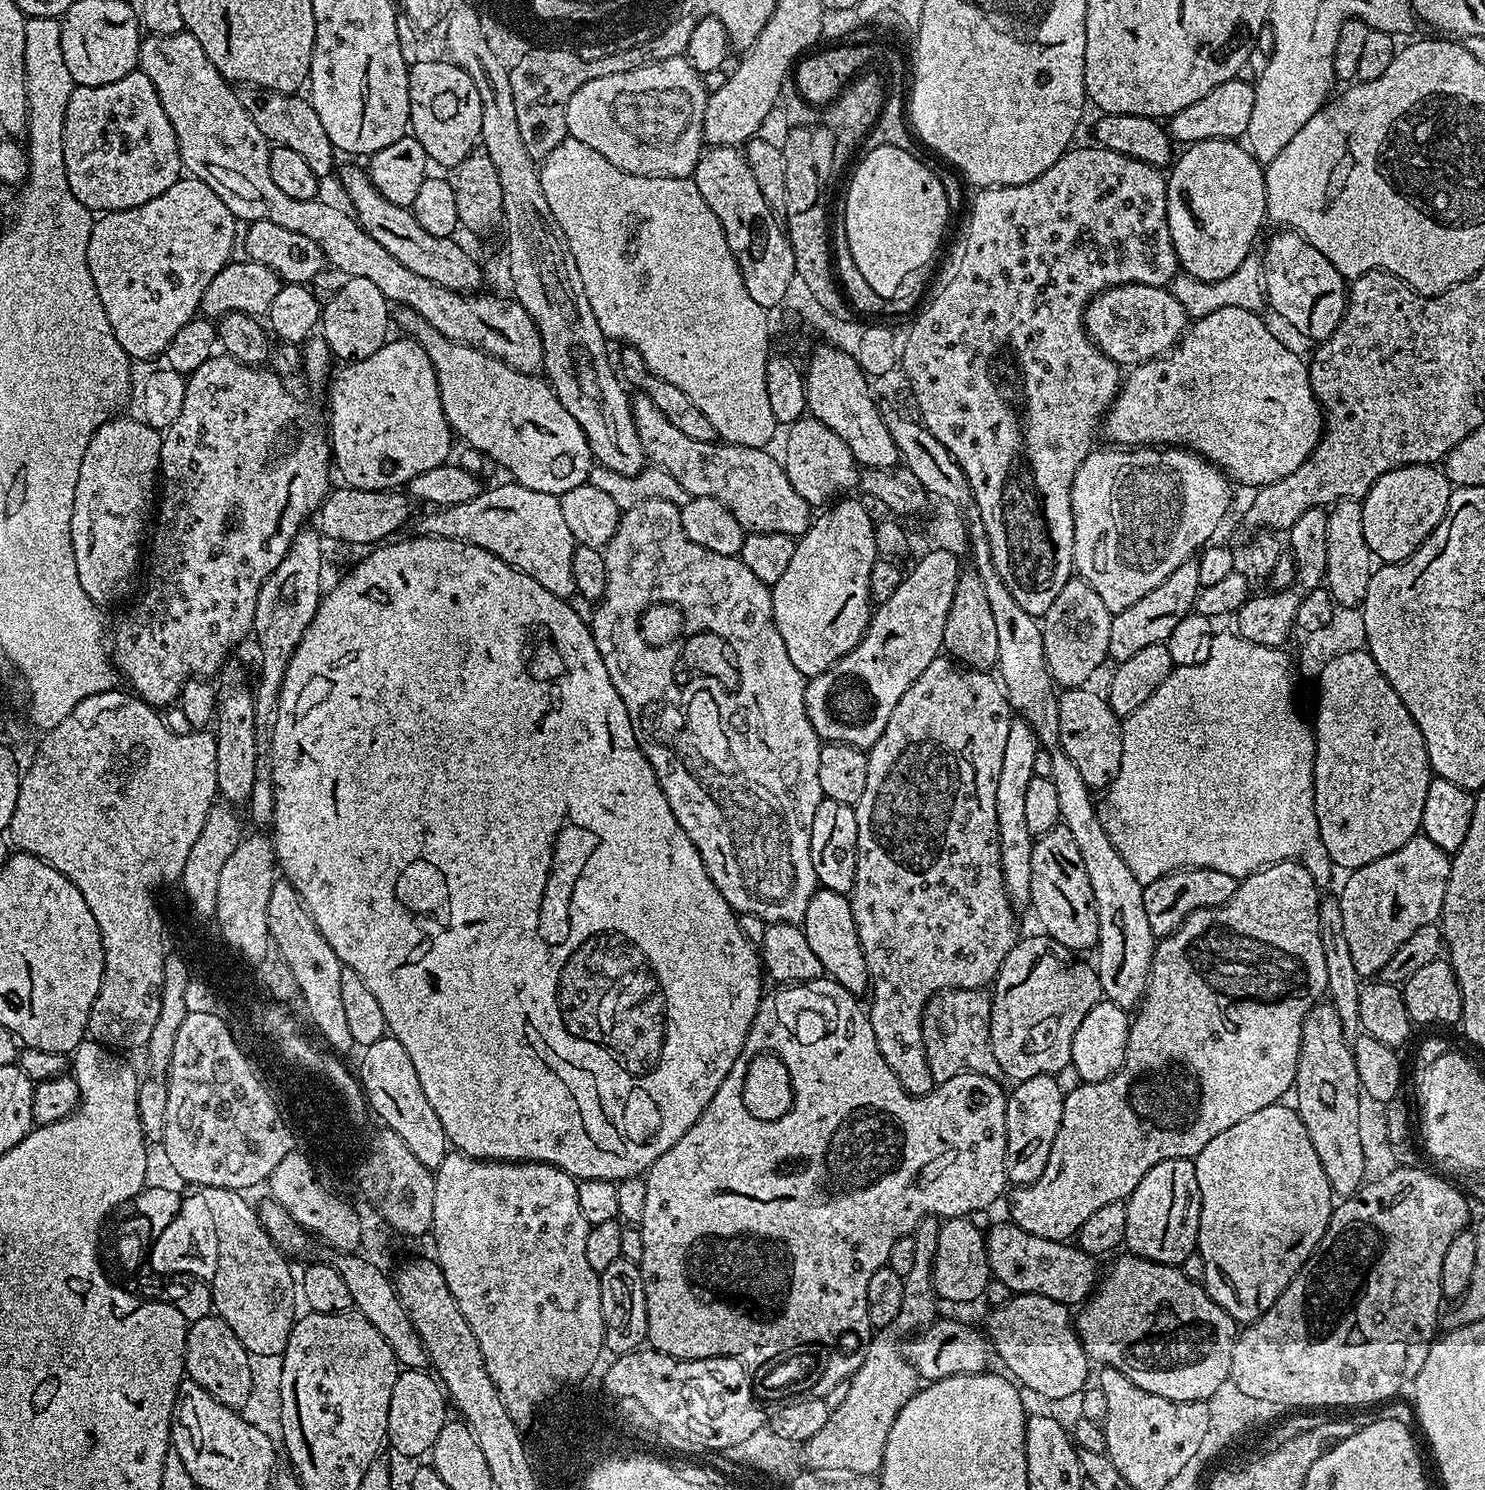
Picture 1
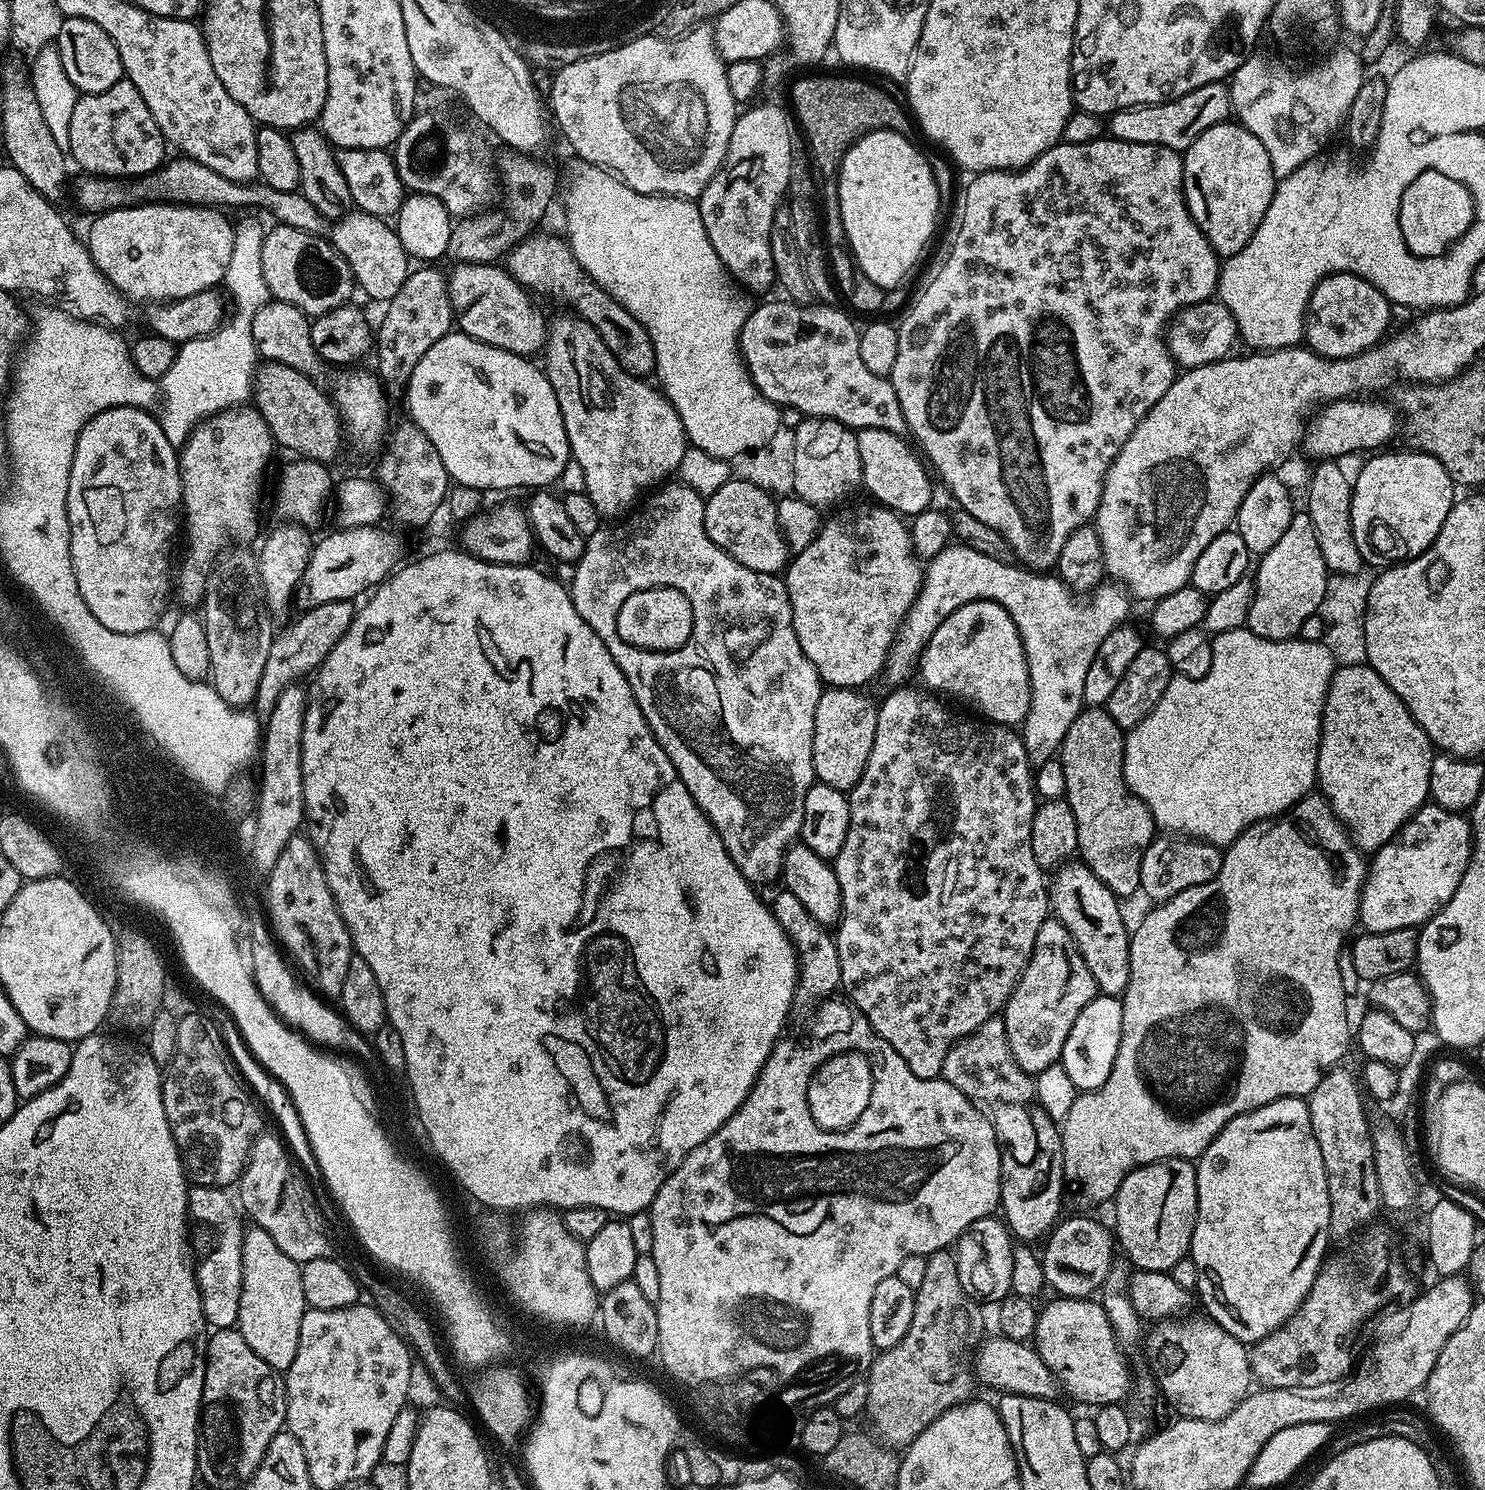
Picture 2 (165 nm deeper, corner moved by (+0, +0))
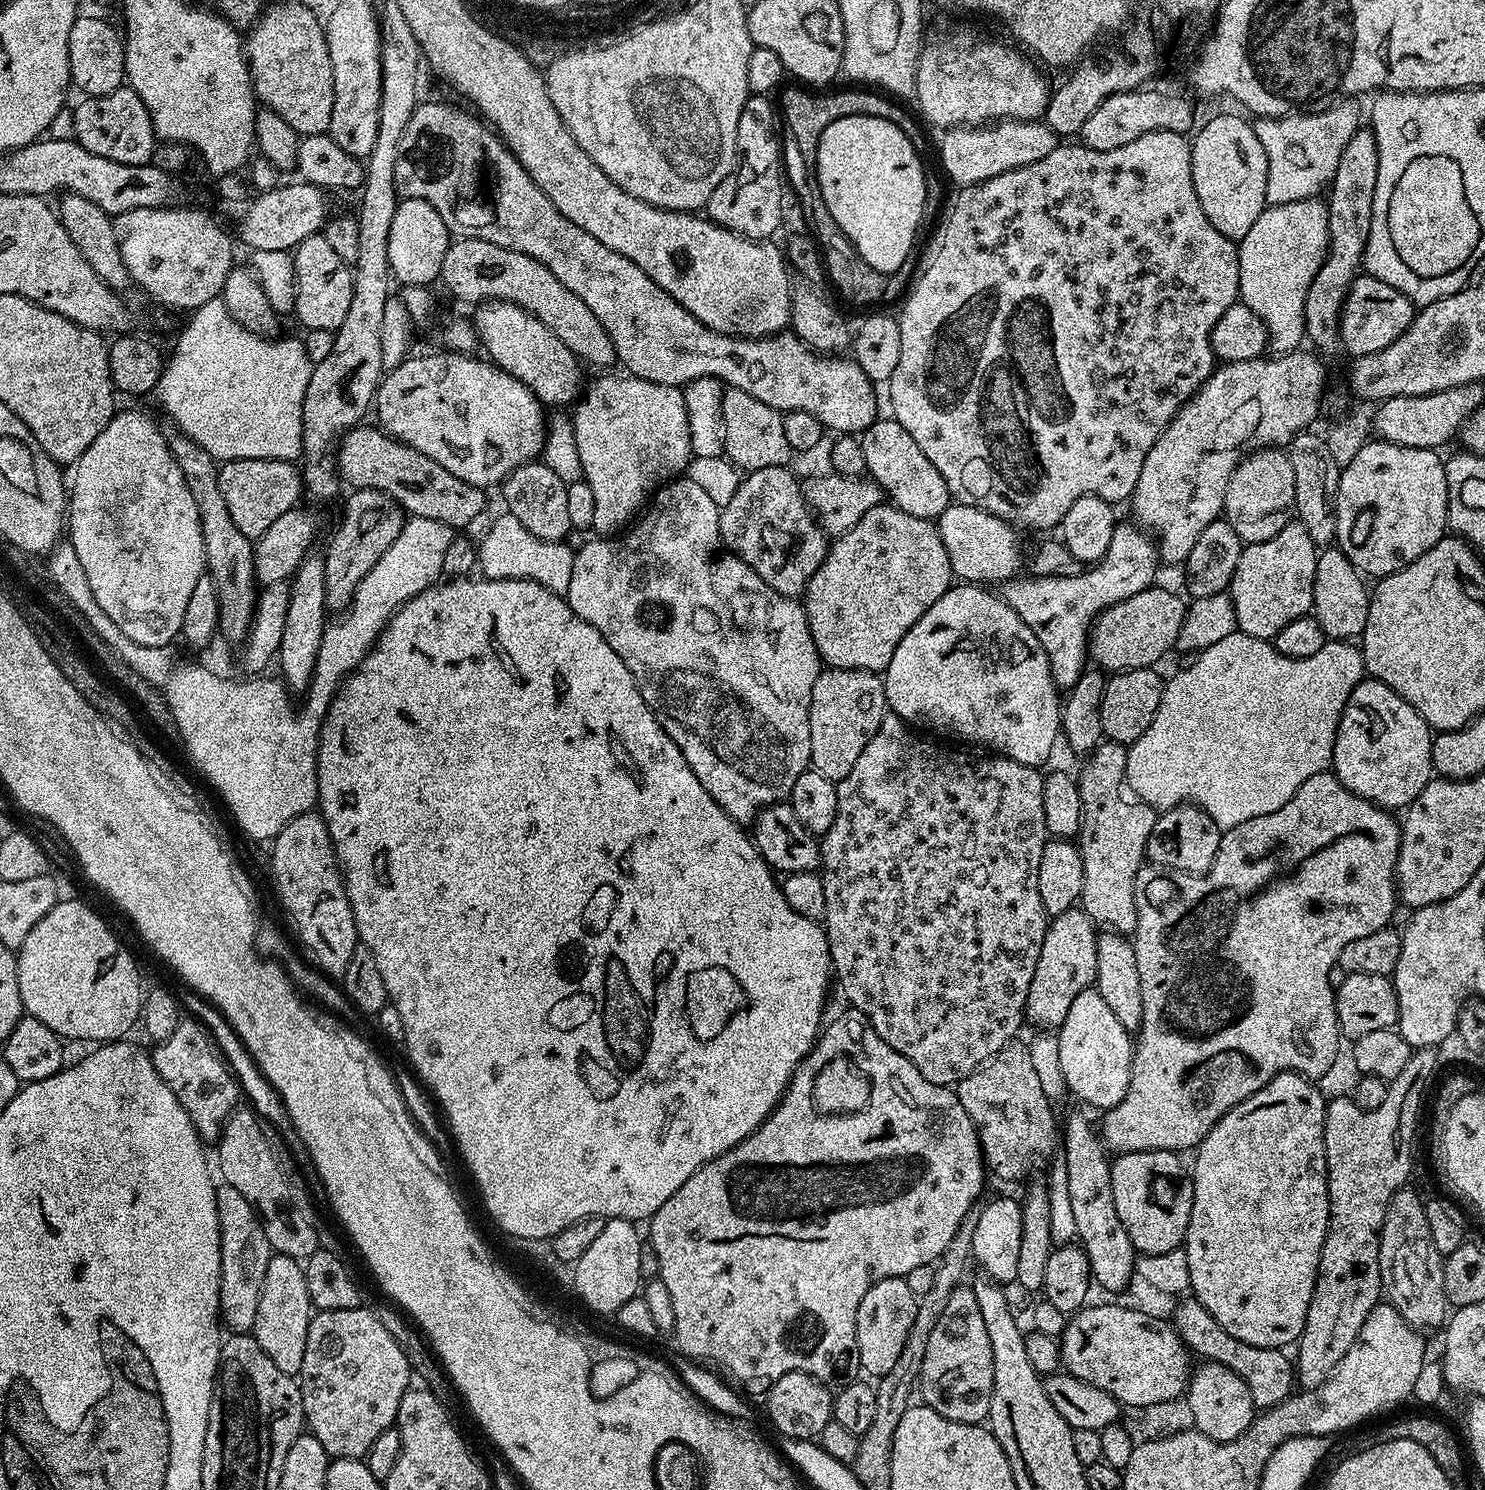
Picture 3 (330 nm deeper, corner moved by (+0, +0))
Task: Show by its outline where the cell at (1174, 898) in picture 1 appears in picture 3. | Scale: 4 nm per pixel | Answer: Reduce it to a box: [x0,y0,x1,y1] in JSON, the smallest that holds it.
[1147,804,1222,874]

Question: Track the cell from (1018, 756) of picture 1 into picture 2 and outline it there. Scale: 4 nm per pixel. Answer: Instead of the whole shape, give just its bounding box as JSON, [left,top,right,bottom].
[884,543,1129,766]

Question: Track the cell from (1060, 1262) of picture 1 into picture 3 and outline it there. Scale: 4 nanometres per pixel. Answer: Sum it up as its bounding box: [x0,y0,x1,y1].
[1170,1298,1294,1409]

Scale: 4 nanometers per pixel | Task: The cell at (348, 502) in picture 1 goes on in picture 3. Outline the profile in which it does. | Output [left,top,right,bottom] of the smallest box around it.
[218,460,302,542]

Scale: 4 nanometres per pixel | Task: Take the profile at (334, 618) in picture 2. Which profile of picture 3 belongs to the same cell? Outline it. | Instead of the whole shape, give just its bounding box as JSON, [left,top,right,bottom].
[322,488,406,614]

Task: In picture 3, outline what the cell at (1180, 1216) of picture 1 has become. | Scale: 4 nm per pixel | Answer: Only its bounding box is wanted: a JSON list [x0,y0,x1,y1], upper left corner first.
[1110,1150,1194,1256]

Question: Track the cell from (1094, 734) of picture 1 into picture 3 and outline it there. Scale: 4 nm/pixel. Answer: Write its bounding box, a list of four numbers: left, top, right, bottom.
[1078,739,1158,934]

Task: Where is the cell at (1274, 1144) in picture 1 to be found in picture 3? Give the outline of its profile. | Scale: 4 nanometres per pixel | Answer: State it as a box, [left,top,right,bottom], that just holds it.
[1182,1072,1328,1350]

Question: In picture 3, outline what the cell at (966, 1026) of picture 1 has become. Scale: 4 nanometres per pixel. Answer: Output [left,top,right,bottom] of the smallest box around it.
[955,1042,1058,1180]

